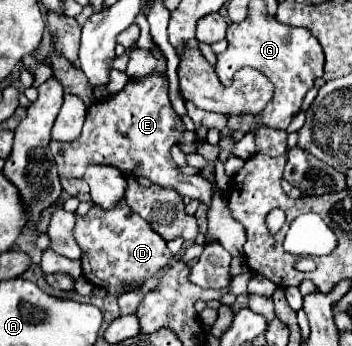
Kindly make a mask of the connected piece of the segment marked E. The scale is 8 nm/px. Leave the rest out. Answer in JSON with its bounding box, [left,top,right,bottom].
[49,72,213,206]

